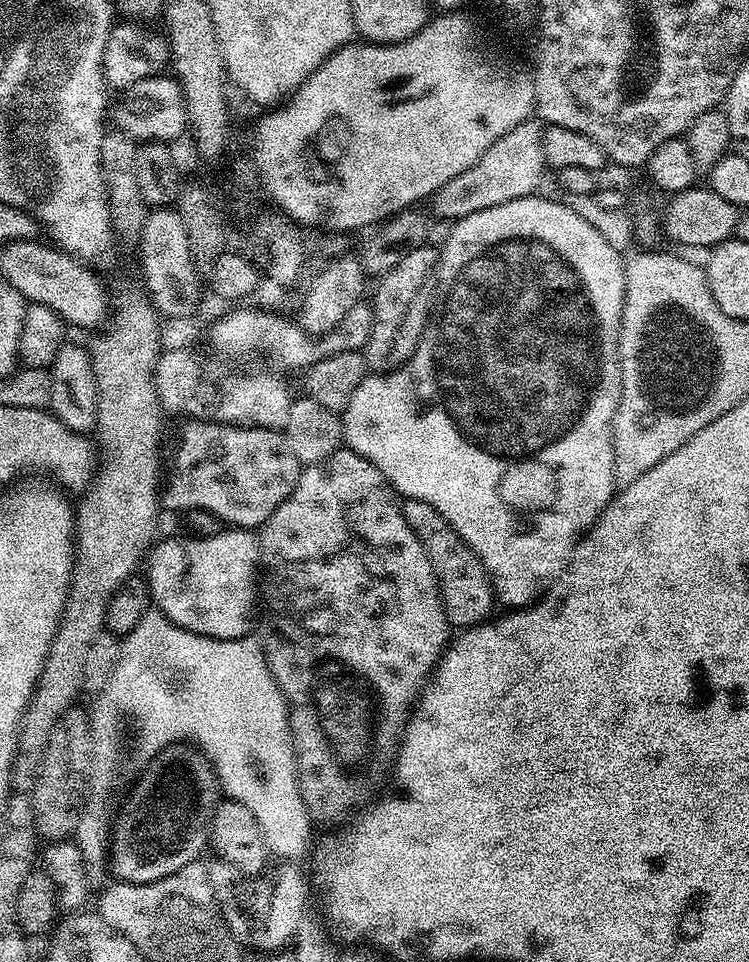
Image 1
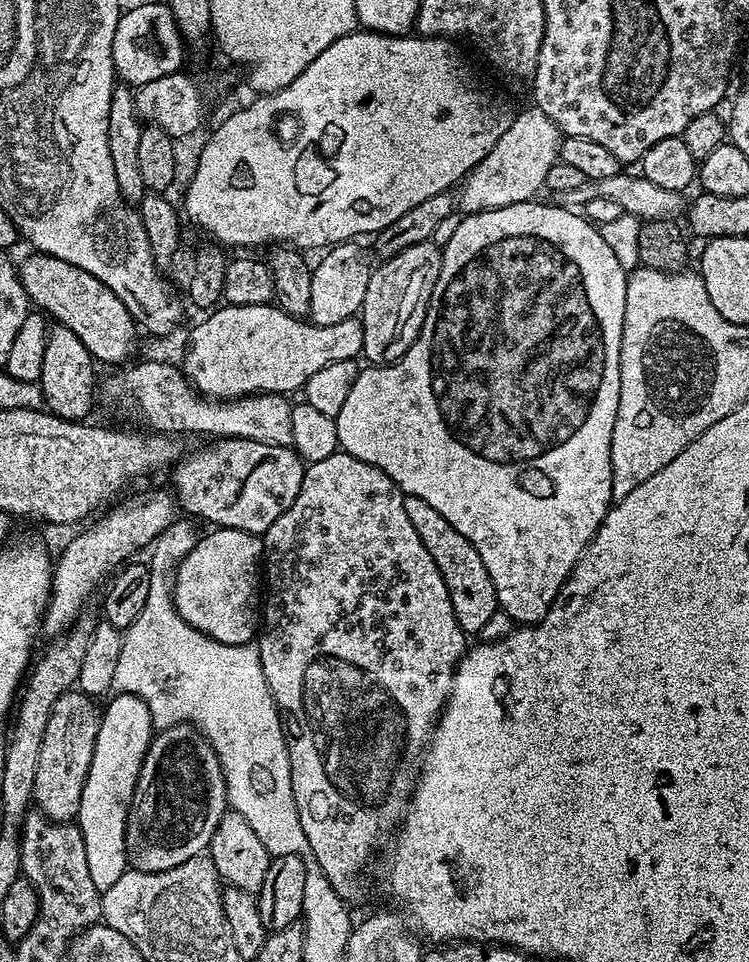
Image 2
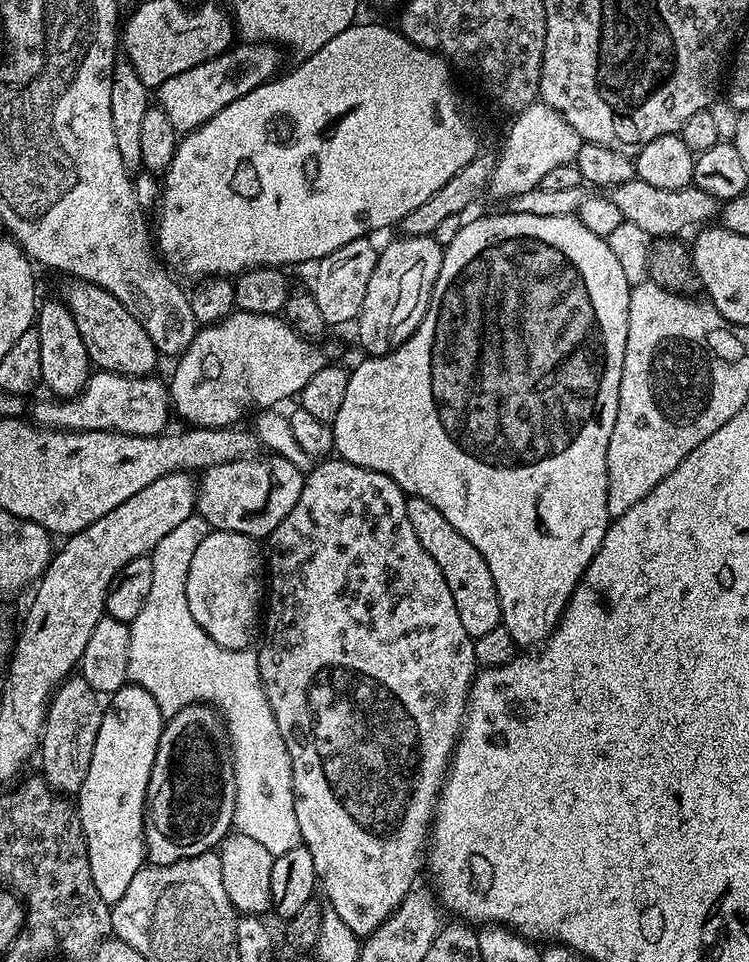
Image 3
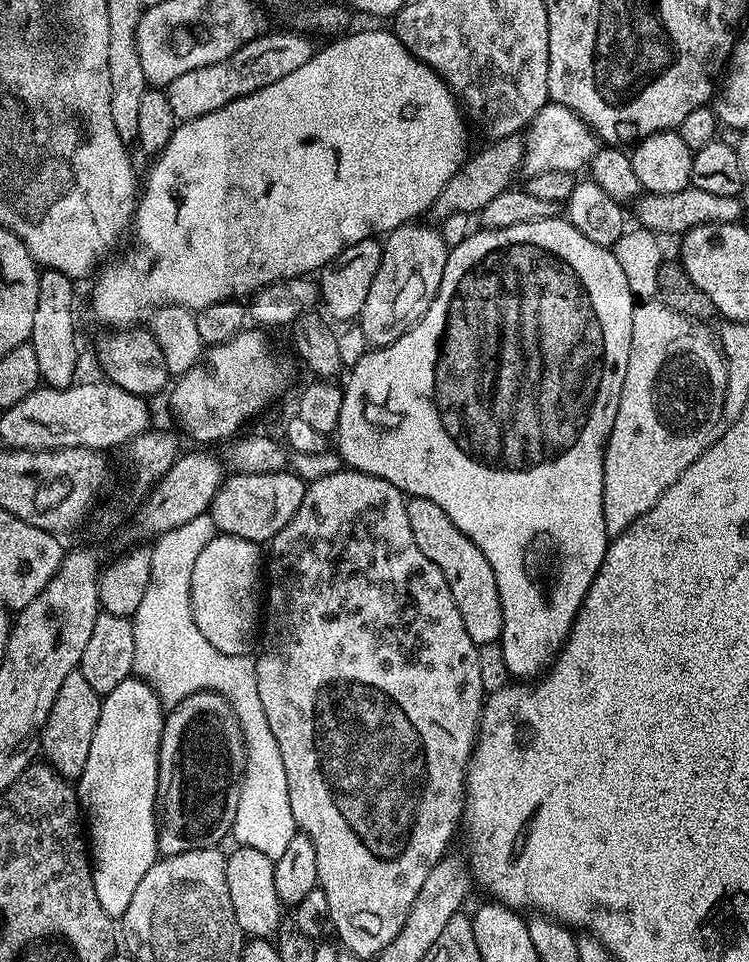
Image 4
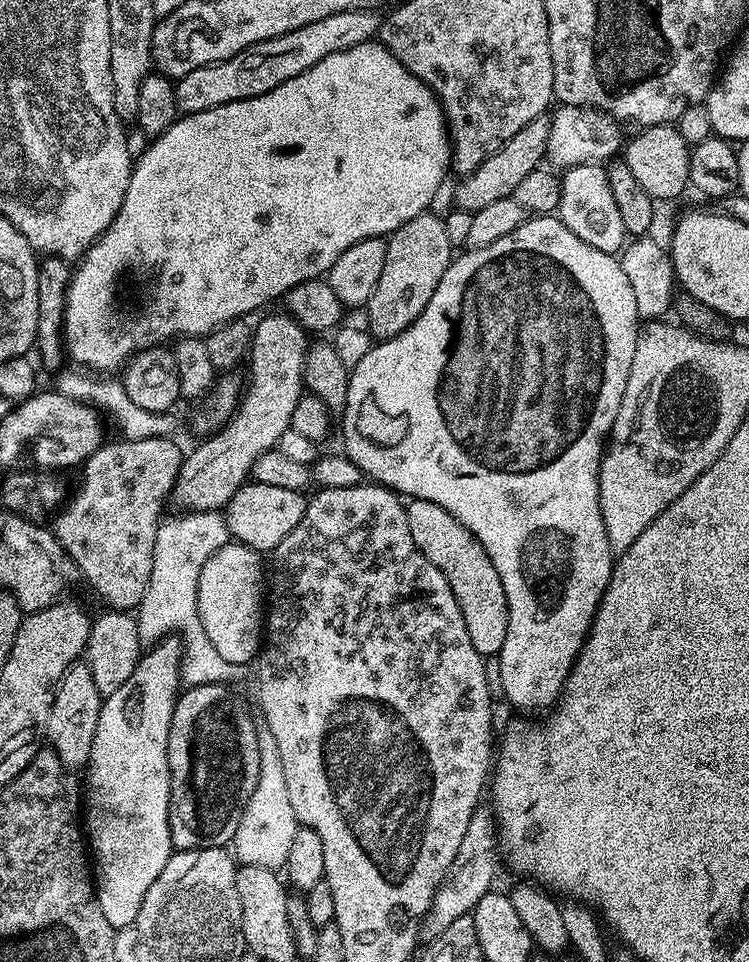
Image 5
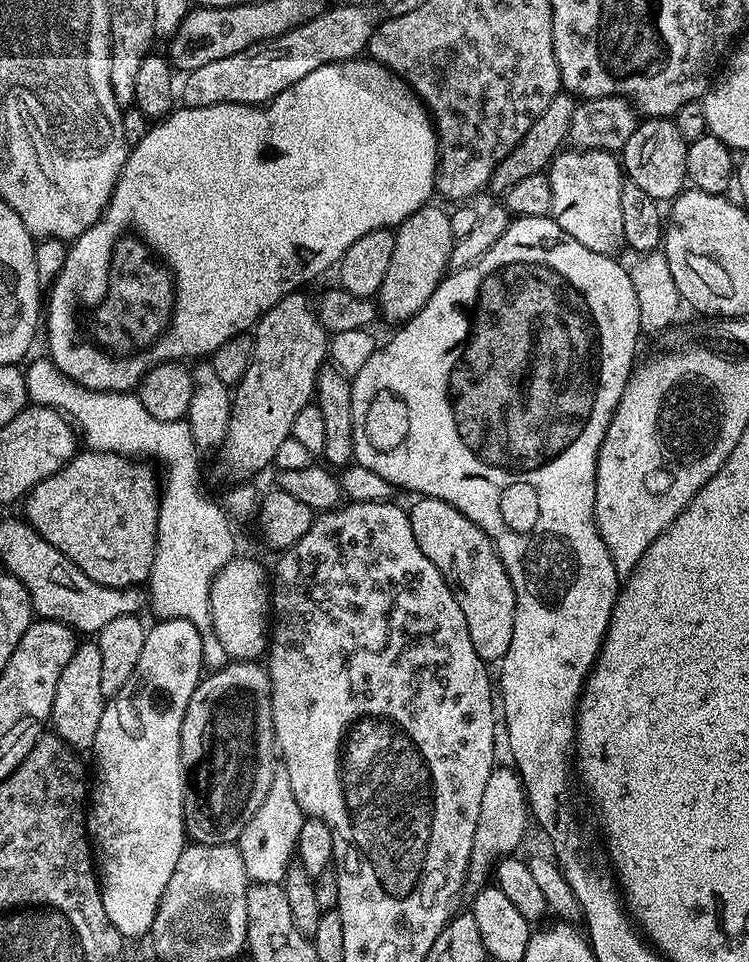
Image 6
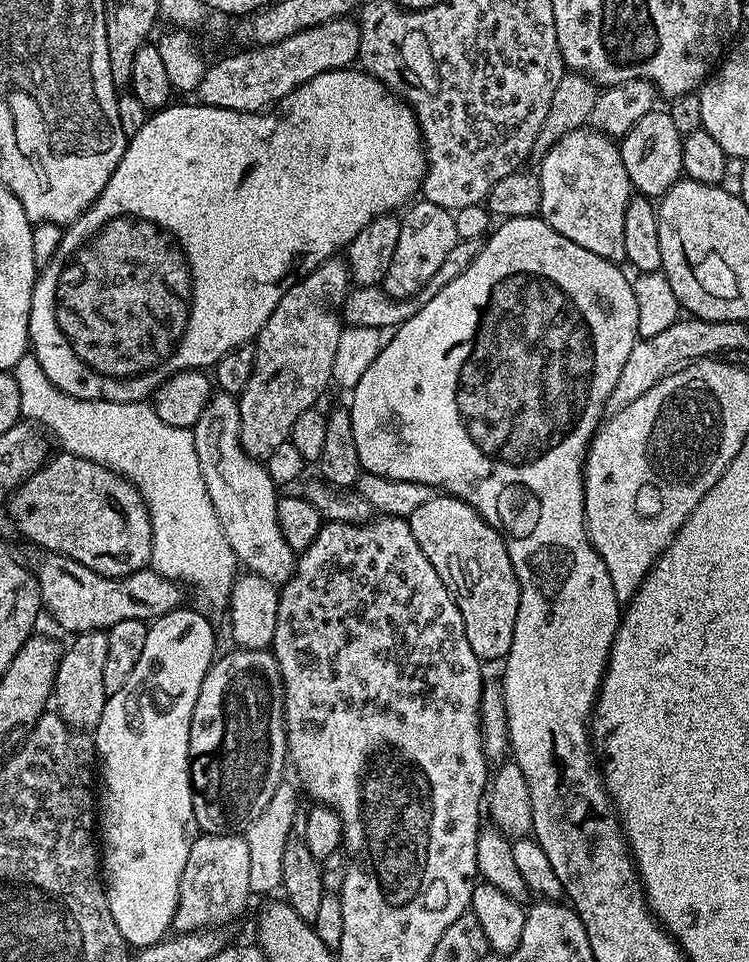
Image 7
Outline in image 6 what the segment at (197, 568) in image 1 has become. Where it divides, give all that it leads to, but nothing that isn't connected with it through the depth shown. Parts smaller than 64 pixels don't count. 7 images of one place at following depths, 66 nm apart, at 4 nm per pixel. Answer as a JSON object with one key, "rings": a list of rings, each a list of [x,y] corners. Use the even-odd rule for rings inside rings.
{"rings":[[[234,558],[212,577],[210,614],[212,632],[233,661],[259,661],[270,639],[270,576],[256,560]]]}

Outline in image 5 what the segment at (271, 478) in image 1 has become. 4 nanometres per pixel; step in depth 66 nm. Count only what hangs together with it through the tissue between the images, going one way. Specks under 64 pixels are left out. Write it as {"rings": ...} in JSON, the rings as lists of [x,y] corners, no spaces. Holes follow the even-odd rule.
{"rings":[[[245,482],[230,498],[230,502],[223,509],[222,515],[228,535],[233,541],[245,544],[261,554],[271,554],[278,542],[302,522],[302,514],[306,510],[308,500],[304,492],[286,490],[283,486],[266,486],[255,482]]]}

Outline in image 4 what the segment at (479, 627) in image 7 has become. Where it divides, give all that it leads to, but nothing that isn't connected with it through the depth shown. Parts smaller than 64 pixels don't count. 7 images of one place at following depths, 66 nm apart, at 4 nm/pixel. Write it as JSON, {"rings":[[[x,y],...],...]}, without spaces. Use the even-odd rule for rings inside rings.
{"rings":[[[408,496],[406,519],[410,522],[410,531],[414,534],[414,542],[418,542],[418,550],[442,570],[442,578],[446,578],[446,586],[450,586],[450,594],[454,594],[454,606],[458,606],[458,614],[462,614],[462,626],[466,626],[466,634],[478,646],[495,645],[502,634],[502,602],[498,594],[498,582],[494,578],[494,570],[490,562],[486,562],[486,554],[446,518],[446,510],[441,510],[430,498]]]}

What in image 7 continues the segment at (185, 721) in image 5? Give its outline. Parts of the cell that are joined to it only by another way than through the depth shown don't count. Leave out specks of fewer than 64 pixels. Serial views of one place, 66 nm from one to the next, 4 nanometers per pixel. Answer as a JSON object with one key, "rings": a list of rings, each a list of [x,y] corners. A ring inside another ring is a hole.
{"rings":[[[239,646],[233,647],[233,652],[228,652],[213,660],[212,669],[204,675],[202,690],[198,690],[198,702],[194,702],[194,714],[190,718],[190,750],[188,758],[192,770],[192,805],[194,806],[194,818],[197,829],[209,836],[234,836],[244,834],[248,831],[248,825],[266,806],[270,798],[274,798],[274,790],[278,790],[280,784],[285,783],[284,764],[289,763],[288,759],[288,731],[284,721],[284,683],[282,674],[278,668],[276,655],[268,648],[250,650]]]}

